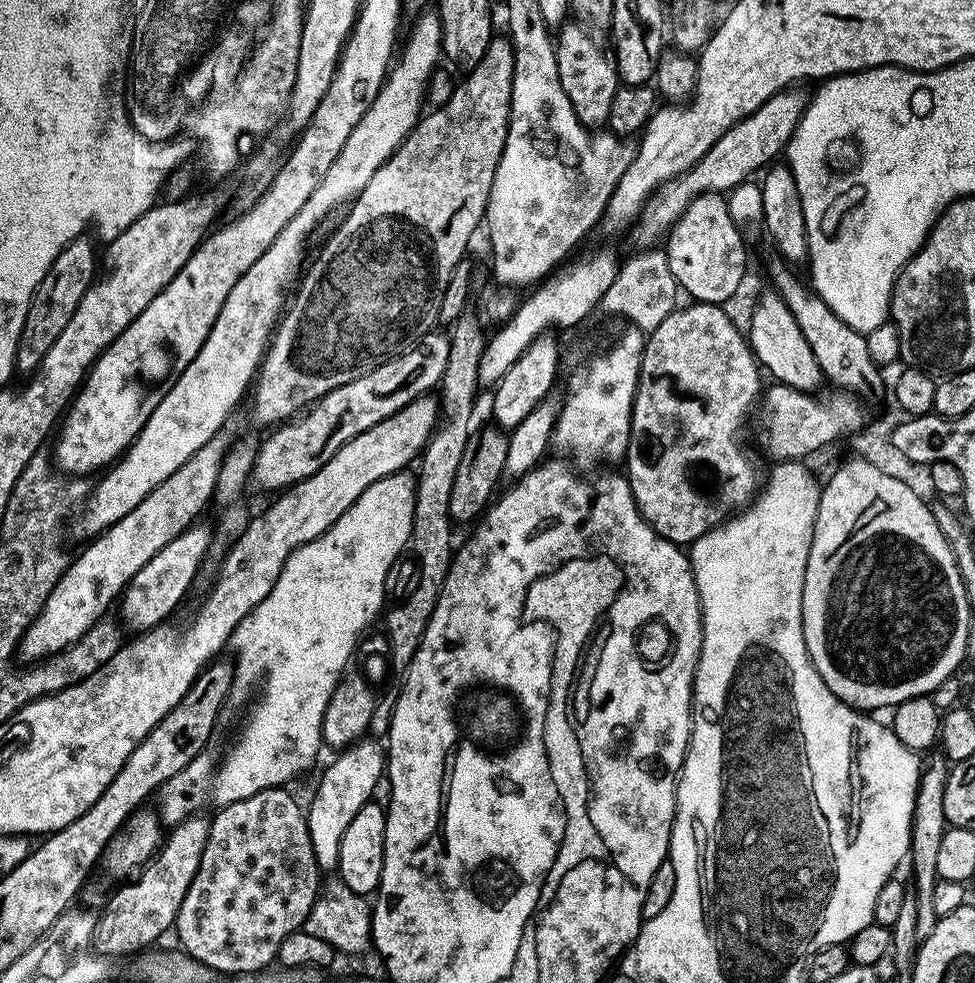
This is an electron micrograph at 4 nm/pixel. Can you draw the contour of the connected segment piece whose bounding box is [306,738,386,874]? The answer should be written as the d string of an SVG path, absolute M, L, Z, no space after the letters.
M361 738L349 748L343 749L340 756L320 776L316 784L316 797L306 804L310 842L314 846L314 858L321 873L328 874L336 868L342 850L342 834L350 827L354 814L373 799L376 787L382 784L386 772L386 748L379 739Z

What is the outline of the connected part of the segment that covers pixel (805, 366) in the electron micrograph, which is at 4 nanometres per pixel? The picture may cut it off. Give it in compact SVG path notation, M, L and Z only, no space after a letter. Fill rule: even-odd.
M767 290L760 296L760 301L752 308L752 321L746 327L746 339L752 349L753 356L756 357L759 367L765 373L772 375L771 379L777 384L785 384L799 392L815 393L819 384L825 383L824 372L818 366L818 362L814 358L814 350L810 350L810 342L806 342L806 338L802 334L802 330L798 326L798 322L794 318L794 314L784 301L780 298L780 293L775 290Z

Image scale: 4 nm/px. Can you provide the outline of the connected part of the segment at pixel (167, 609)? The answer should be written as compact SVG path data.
M197 522L178 534L174 542L166 542L166 546L162 546L162 550L158 550L158 554L154 554L154 558L150 558L150 562L146 562L146 566L142 566L138 574L134 574L122 593L118 609L120 608L125 626L133 628L133 633L139 634L165 623L171 617L168 615L183 602L188 587L195 582L196 575L200 572L200 563L211 544L214 544L214 532L204 522Z

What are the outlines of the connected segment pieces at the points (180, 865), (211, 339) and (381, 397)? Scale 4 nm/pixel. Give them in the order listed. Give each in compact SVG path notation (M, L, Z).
M197 814L190 816L182 823L175 825L171 832L163 841L160 851L151 860L143 865L140 877L137 878L136 884L124 884L108 900L108 905L96 916L96 925L92 935L92 947L105 958L112 956L128 956L131 952L135 954L143 953L151 949L152 944L164 931L171 929L176 923L176 915L180 909L182 898L190 886L190 882L197 873L198 864L201 861L202 850L205 849L206 838L209 837L209 826L211 821L203 815Z
M421 11L415 20L416 29L409 34L405 44L403 41L398 59L390 68L394 80L396 76L396 104L389 106L388 117L384 117L380 109L392 92L392 84L385 82L370 110L366 110L365 120L354 126L334 166L326 170L326 178L322 178L314 194L306 198L306 206L302 206L302 210L298 210L298 214L286 222L282 234L270 242L270 250L266 250L266 254L262 254L262 258L258 258L258 262L254 262L254 266L250 266L250 270L246 270L238 282L234 282L234 290L230 290L194 362L190 362L190 366L186 366L186 370L182 370L172 381L128 451L99 477L101 480L97 482L80 516L80 528L85 532L85 537L95 538L114 526L118 518L126 518L126 514L130 514L130 510L134 510L134 506L138 506L138 502L142 502L142 498L154 490L154 486L166 482L166 478L170 478L170 474L174 474L174 470L178 470L186 458L202 450L202 446L206 446L206 442L210 442L210 438L214 438L214 434L218 434L218 430L229 423L228 415L239 406L244 391L253 387L260 361L268 351L270 337L286 304L284 291L297 283L305 267L304 247L308 244L308 235L335 208L343 209L355 200L366 182L374 178L374 170L378 170L378 166L386 163L400 149L400 143L421 119L420 107L426 104L428 85L437 71L436 63L442 60L442 30L440 17L435 11Z
M433 330L417 340L401 356L370 370L370 374L362 374L362 378L354 378L354 382L346 386L330 390L299 418L281 423L273 431L277 432L266 437L264 445L256 448L251 483L275 493L310 478L310 474L330 462L330 458L334 458L336 451L350 442L350 438L370 430L370 426L382 422L382 418L390 418L390 414L402 410L402 406L411 400L431 393L444 377L447 357L448 336L440 333L440 330Z

